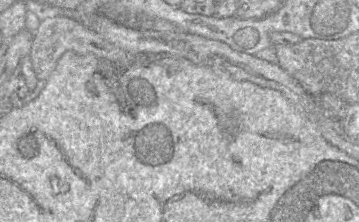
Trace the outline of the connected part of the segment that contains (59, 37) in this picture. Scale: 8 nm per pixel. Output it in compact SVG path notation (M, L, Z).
M58 16L41 21L33 36L29 58L31 59L37 79L46 81L54 71L60 57L67 51L72 51L79 55L92 54L118 65L132 65L135 62L144 62L144 57L137 57L117 47L80 22L68 17Z

